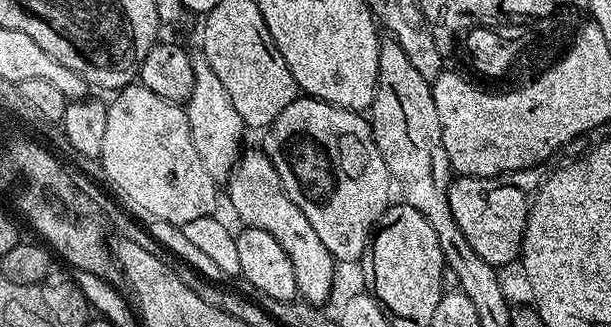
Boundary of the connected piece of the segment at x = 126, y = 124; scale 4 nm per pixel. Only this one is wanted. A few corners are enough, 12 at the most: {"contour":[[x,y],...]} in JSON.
{"contour":[[126,85],[101,154],[120,198],[180,227],[221,193],[186,108]]}

